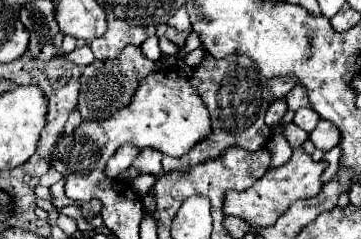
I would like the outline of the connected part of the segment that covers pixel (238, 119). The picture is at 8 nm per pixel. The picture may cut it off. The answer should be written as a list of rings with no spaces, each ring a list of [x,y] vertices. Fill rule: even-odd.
[[[209,57],[193,71],[191,83],[211,113],[213,133],[211,133],[211,137],[207,137],[205,141],[195,145],[183,157],[165,155],[163,171],[159,173],[159,177],[165,173],[171,173],[175,169],[191,169],[199,163],[205,163],[207,159],[217,159],[223,151],[227,151],[227,147],[233,147],[233,145],[239,145],[247,151],[257,151],[259,147],[263,147],[271,137],[271,129],[263,121],[267,107],[273,101],[277,101],[279,97],[285,97],[295,87],[297,81],[293,77],[267,79],[267,77],[259,75],[259,71],[251,63],[251,59],[245,59],[245,57],[231,57],[231,59],[221,59],[221,61]]]

